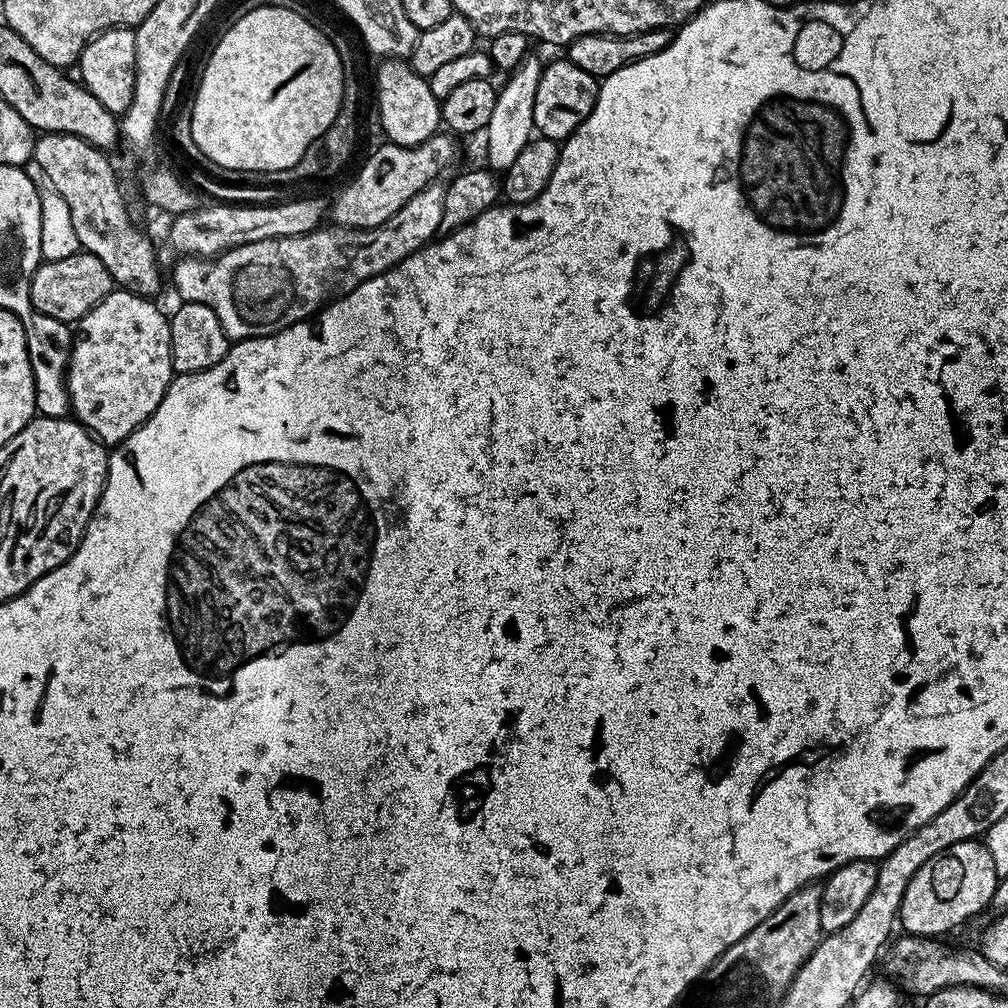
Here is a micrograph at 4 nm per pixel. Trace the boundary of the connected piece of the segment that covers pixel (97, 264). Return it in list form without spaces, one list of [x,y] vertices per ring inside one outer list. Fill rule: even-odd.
[[[83,250],[70,254],[70,258],[44,260],[36,267],[36,273],[30,282],[30,298],[32,305],[42,314],[50,314],[50,318],[58,318],[63,324],[75,325],[86,313],[94,310],[98,302],[102,302],[114,291],[112,275],[101,260],[94,254]]]

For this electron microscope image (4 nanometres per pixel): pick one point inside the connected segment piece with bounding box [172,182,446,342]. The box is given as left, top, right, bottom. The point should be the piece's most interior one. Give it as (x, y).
(257, 289)

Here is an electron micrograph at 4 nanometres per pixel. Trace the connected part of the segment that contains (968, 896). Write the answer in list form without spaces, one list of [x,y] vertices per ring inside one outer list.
[[[979,839],[963,840],[957,844],[951,844],[946,850],[934,854],[923,866],[916,871],[914,878],[904,891],[902,906],[898,917],[899,927],[909,936],[943,937],[943,932],[956,928],[959,924],[967,922],[971,916],[976,916],[984,907],[992,904],[992,896],[996,893],[998,877],[994,870],[994,858],[990,858],[990,850],[987,843]]]

